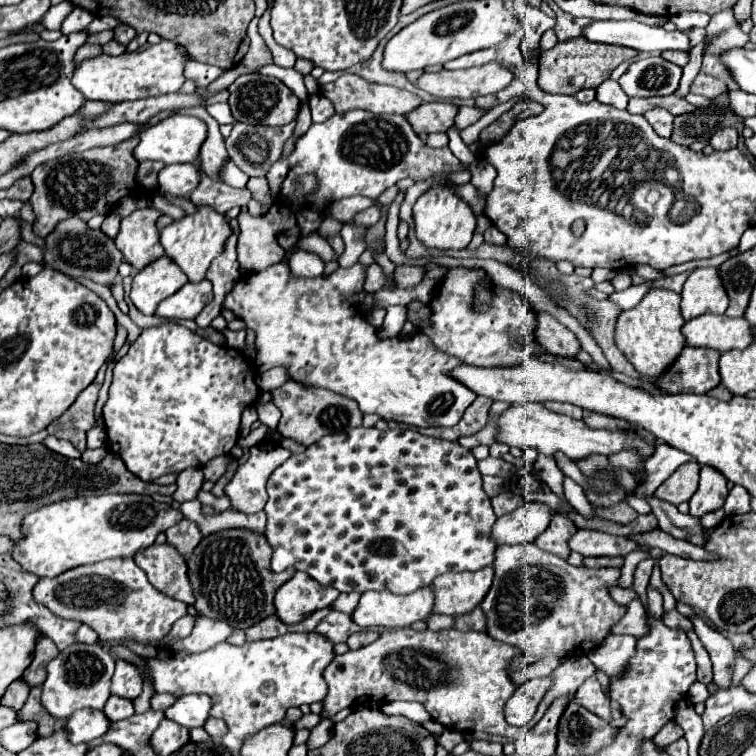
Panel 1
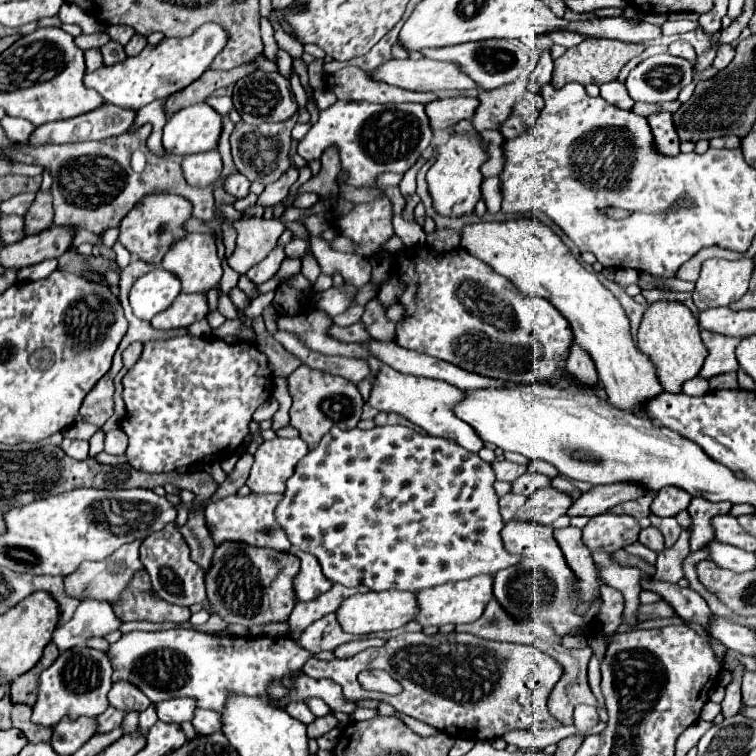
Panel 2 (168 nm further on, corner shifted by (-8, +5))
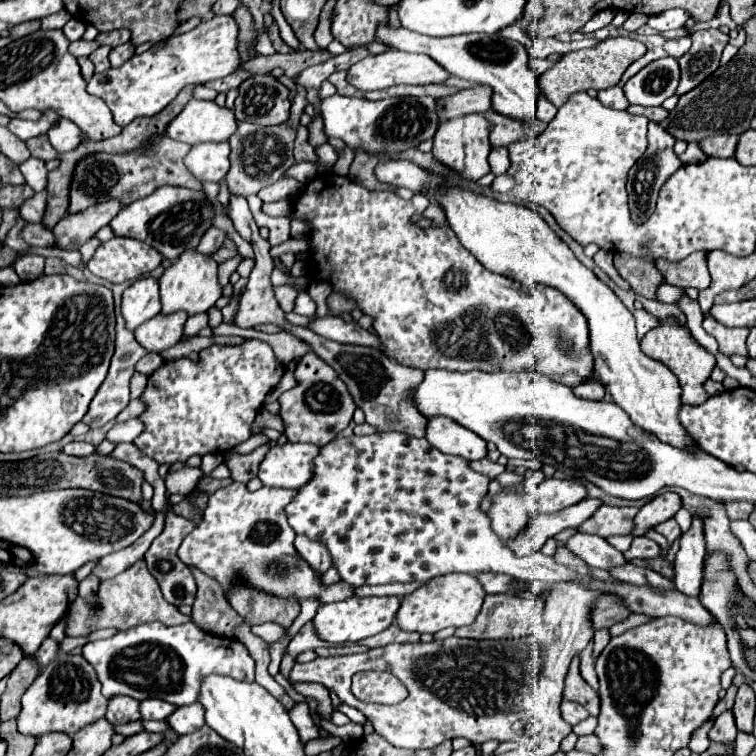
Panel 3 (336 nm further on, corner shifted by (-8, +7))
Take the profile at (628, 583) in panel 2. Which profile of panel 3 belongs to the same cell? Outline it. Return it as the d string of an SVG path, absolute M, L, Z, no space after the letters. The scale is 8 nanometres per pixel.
M576 531L568 541L566 541L566 549L570 553L574 553L576 557L580 557L582 561L586 561L590 567L598 567L598 569L612 569L612 565L622 565L622 553L612 549L612 545L606 545L602 537L598 535L588 535L588 533L580 533Z

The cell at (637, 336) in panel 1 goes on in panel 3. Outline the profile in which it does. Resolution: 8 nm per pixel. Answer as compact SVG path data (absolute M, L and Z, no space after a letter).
M660 321L660 325L656 329L652 329L644 339L642 339L642 351L664 363L680 381L682 387L682 403L686 405L702 405L710 395L704 391L704 383L710 377L712 369L716 367L716 359L700 345L696 343L696 339L688 333L688 329L680 323L672 323L672 321Z

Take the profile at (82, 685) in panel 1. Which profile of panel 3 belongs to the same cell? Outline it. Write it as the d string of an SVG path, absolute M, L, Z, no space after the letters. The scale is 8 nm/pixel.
M62 653L44 667L42 675L36 677L22 695L22 711L16 719L18 731L32 737L42 737L52 731L74 735L82 727L102 719L106 713L106 703L108 699L100 693L100 681L96 681L96 671L92 665L88 665L80 655Z

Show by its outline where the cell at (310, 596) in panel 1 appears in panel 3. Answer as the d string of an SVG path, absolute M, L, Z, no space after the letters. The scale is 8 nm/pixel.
M296 535L294 545L296 545L296 551L300 553L300 557L304 557L304 561L308 561L312 565L312 569L316 569L320 575L332 565L330 553L324 543L310 541L306 535Z

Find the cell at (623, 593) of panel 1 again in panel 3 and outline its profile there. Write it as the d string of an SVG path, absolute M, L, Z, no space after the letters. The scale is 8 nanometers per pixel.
M598 629L594 633L594 659L602 653L602 649L608 645L610 641L610 635L608 635L608 629Z

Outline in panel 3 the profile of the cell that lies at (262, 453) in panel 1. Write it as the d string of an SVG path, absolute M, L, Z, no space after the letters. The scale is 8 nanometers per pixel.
M276 443L260 463L258 479L266 487L300 489L312 479L314 457L318 453L320 447L312 443Z

